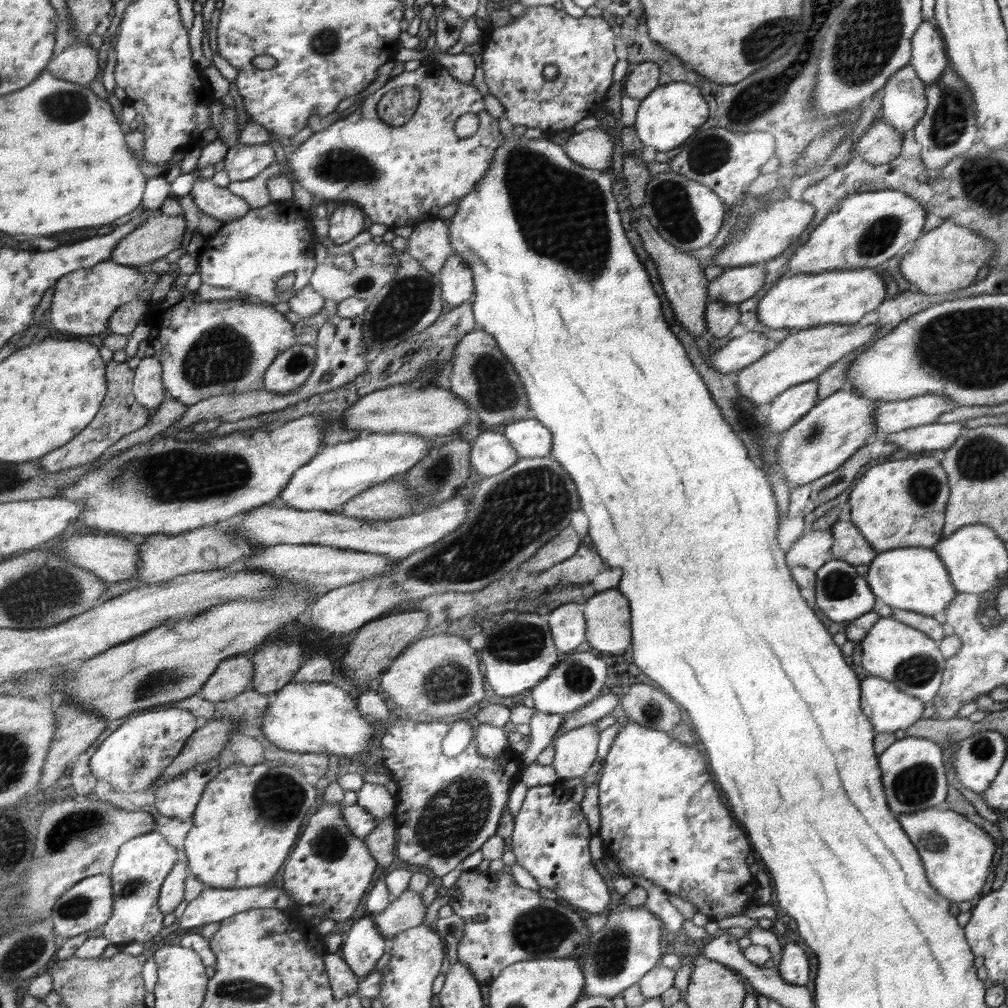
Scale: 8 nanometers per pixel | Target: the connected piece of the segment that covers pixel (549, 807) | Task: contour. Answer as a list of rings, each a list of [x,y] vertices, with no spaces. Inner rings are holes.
[[[560,780],[529,788],[514,818],[511,847],[517,863],[534,876],[539,886],[553,890],[557,896],[590,914],[597,915],[610,904],[610,898],[615,896],[610,896],[604,878],[590,860],[590,823],[581,804],[570,800],[569,790]]]

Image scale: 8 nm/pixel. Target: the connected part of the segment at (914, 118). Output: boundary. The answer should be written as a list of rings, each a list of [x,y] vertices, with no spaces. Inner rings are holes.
[[[913,66],[904,67],[892,75],[882,90],[881,108],[884,112],[882,121],[894,126],[903,138],[908,130],[915,128],[918,122],[924,118],[927,106],[927,88]]]

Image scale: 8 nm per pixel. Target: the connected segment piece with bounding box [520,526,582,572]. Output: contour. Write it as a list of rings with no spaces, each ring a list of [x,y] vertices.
[[[568,526],[546,545],[541,546],[534,556],[524,563],[524,567],[520,568],[524,568],[526,572],[542,572],[542,570],[548,570],[548,568],[560,564],[580,548],[581,537],[574,528]]]

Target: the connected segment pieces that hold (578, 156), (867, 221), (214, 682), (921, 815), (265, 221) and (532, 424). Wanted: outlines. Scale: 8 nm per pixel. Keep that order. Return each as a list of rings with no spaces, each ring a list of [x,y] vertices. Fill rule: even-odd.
[[[586,124],[577,128],[566,143],[567,154],[582,166],[606,171],[612,166],[612,137],[602,132],[596,124]]]
[[[875,190],[863,192],[860,194],[853,194],[852,196],[847,196],[839,202],[838,210],[836,212],[830,213],[821,224],[815,224],[809,232],[806,234],[808,240],[804,244],[796,244],[793,246],[794,250],[792,251],[792,256],[787,264],[787,274],[792,273],[823,273],[824,271],[829,270],[852,270],[852,269],[874,269],[876,266],[883,264],[886,260],[890,260],[893,256],[896,256],[902,248],[909,247],[913,242],[920,237],[924,230],[926,224],[926,209],[916,200],[912,198],[911,195],[908,195],[901,190]]]
[[[240,653],[227,658],[200,692],[206,700],[224,704],[246,692],[254,676],[254,663],[249,655]]]
[[[941,807],[910,814],[900,813],[899,821],[904,822],[908,838],[912,838],[911,841],[916,842],[916,846],[920,846],[919,855],[926,867],[927,877],[944,898],[959,903],[974,899],[976,894],[982,892],[996,848],[992,834],[982,832],[979,826],[965,816],[960,816],[958,812]]]
[[[288,199],[287,201],[270,202],[262,208],[251,208],[242,218],[235,221],[225,223],[216,235],[204,244],[198,259],[204,284],[236,289],[242,294],[246,294],[246,298],[248,298],[246,302],[270,306],[279,302],[290,302],[296,293],[310,284],[310,278],[313,276],[312,270],[316,266],[314,244],[317,244],[318,240],[314,240],[313,222],[308,217],[308,211],[300,211],[298,205]],[[290,272],[296,276],[294,285],[285,292],[278,292],[276,289],[278,280]]]
[[[533,416],[506,426],[503,435],[519,458],[546,457],[551,454],[552,436],[550,431]]]

